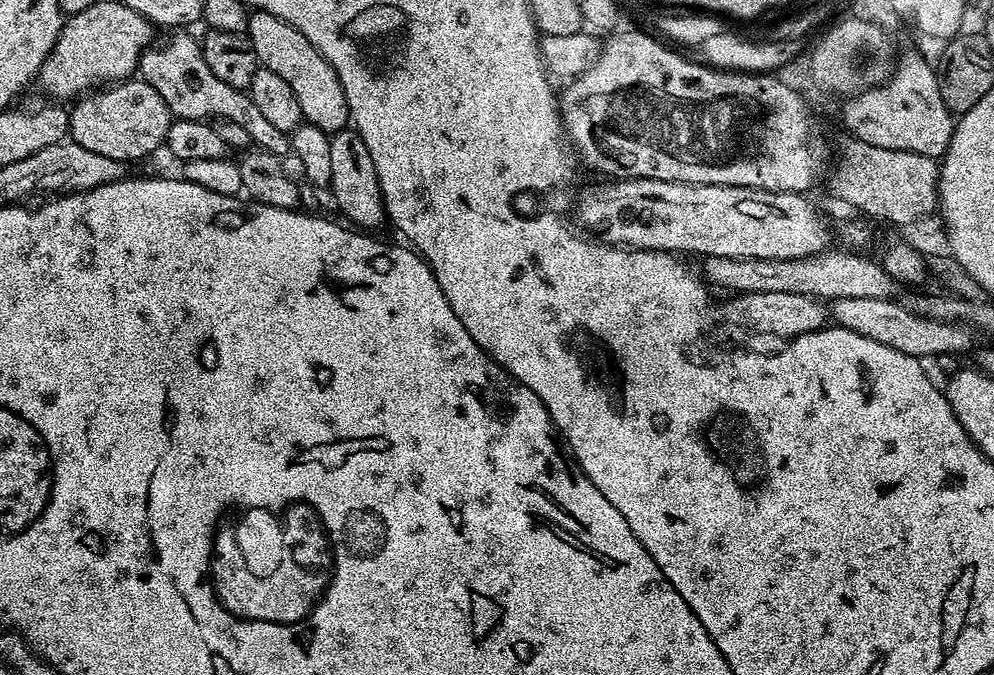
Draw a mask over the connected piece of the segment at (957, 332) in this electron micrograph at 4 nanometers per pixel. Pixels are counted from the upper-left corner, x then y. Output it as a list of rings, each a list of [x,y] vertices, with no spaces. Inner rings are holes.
[[[896,298],[833,300],[830,304],[830,316],[841,328],[854,330],[854,334],[862,334],[864,338],[874,338],[874,342],[882,342],[882,346],[894,346],[894,350],[902,350],[902,354],[910,354],[917,358],[944,356],[947,352],[970,351],[969,353],[971,353],[977,347],[976,336],[978,337],[978,332],[971,324],[951,324],[919,316],[911,312],[907,303],[900,301],[899,304]]]

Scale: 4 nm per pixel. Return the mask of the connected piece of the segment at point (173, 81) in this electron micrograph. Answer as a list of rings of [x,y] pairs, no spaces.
[[[173,31],[165,35],[168,37],[160,45],[157,43],[155,46],[145,48],[143,55],[140,56],[139,79],[154,86],[154,90],[158,90],[162,102],[166,102],[175,119],[238,122],[238,126],[243,126],[246,134],[250,134],[253,145],[257,149],[272,152],[281,158],[287,157],[290,152],[289,133],[273,126],[258,111],[258,106],[254,106],[252,97],[247,91],[221,81],[210,70],[210,66],[206,66],[206,58],[200,49],[200,40],[192,37],[188,32],[191,31]]]

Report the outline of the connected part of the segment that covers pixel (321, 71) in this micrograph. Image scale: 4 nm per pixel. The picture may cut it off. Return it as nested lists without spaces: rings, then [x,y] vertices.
[[[256,10],[249,15],[246,35],[254,46],[257,61],[290,82],[298,103],[302,105],[302,114],[307,123],[318,126],[318,130],[329,134],[349,127],[348,103],[342,90],[342,82],[338,82],[334,66],[330,66],[330,62],[326,62],[326,58],[322,58],[322,54],[318,54],[314,46],[310,46],[306,34],[294,30],[290,22],[274,18],[274,14]]]

